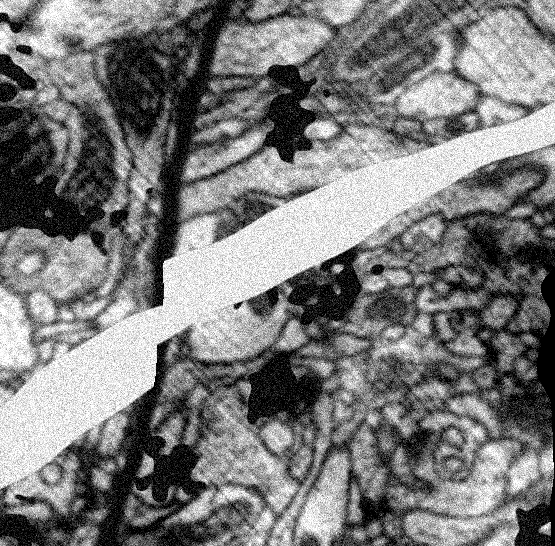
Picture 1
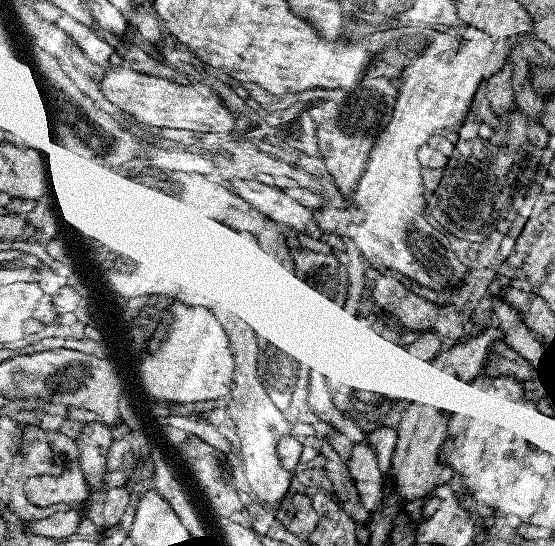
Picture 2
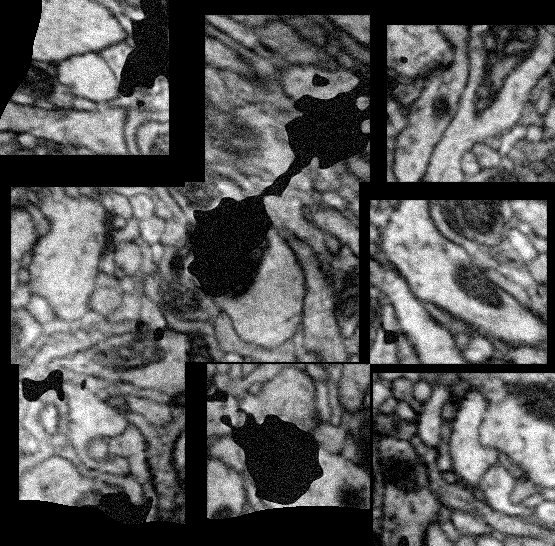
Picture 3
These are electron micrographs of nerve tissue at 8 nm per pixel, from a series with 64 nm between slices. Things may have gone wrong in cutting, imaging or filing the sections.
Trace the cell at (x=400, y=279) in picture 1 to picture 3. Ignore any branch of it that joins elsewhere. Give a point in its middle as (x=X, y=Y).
(x=151, y=231)

